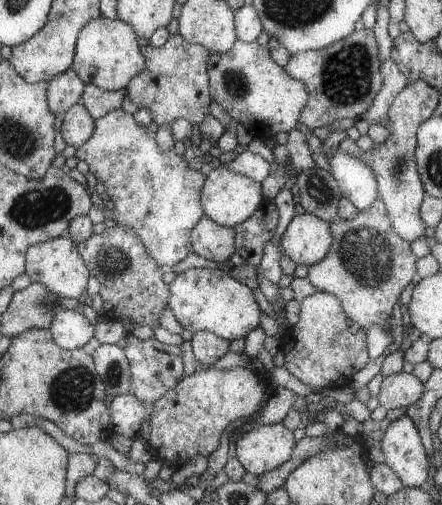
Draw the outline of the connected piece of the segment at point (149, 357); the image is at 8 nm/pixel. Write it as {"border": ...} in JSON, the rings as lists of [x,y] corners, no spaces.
{"border":[[[127,333],[123,341],[123,351],[129,363],[130,383],[133,385],[132,395],[144,402],[147,410],[151,410],[153,403],[184,377],[182,351],[179,346],[164,345],[155,338],[142,341],[130,333]]]}

